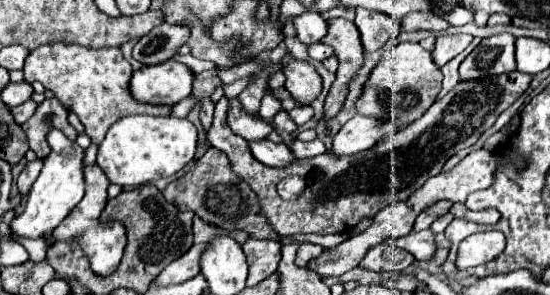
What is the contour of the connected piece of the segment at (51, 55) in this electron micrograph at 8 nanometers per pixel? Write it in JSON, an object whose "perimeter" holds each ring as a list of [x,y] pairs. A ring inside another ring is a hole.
{"perimeter":[[[46,45],[30,51],[24,67],[24,77],[28,83],[40,81],[46,89],[50,89],[58,101],[68,109],[74,111],[80,121],[86,127],[86,135],[92,139],[92,143],[100,145],[106,131],[122,117],[144,113],[144,115],[170,115],[172,107],[158,107],[158,105],[146,105],[132,99],[128,91],[132,67],[122,57],[122,51],[116,47],[90,51],[86,47],[78,45]]]}

